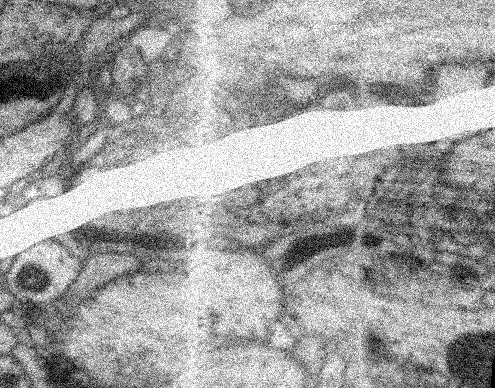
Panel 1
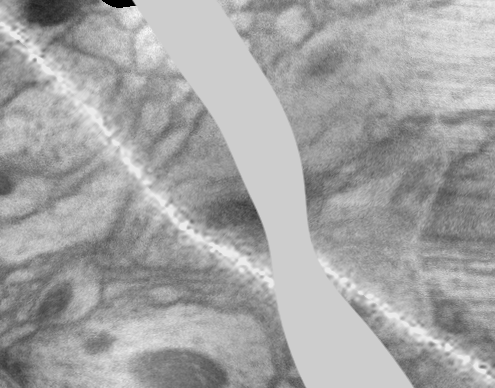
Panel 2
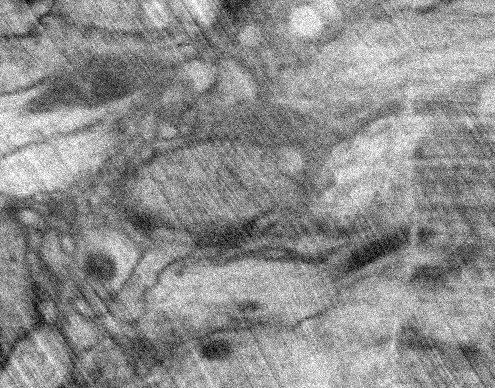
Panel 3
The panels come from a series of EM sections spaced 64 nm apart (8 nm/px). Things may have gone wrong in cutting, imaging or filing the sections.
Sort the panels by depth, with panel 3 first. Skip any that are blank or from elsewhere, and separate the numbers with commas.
3, 1, 2

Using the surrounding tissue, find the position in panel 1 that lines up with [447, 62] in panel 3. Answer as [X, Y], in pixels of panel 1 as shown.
[399, 31]

